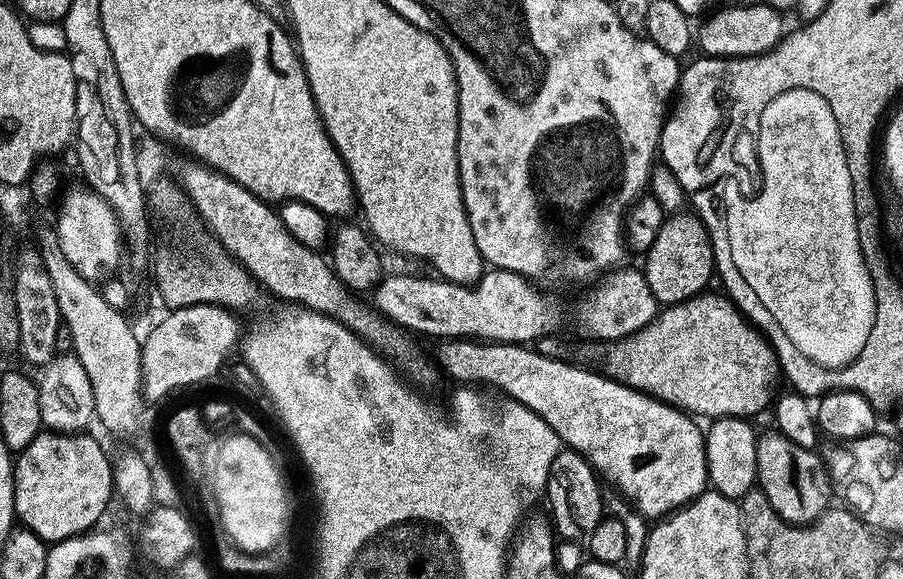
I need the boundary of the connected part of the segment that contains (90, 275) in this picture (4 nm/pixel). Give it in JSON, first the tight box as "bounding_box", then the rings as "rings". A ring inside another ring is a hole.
{"bounding_box":[57,184,126,282],"rings":[[[86,184],[72,187],[63,195],[62,206],[58,208],[57,230],[66,258],[84,279],[98,282],[109,279],[126,254],[125,243],[118,218],[112,207]]]}

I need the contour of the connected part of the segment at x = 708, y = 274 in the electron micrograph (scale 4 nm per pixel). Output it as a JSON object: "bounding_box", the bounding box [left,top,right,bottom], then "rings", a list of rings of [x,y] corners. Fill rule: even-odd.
{"bounding_box":[644,212,716,308],"rings":[[[690,212],[671,215],[668,219],[665,219],[653,246],[647,251],[645,259],[647,260],[644,275],[650,284],[650,290],[653,291],[656,300],[666,308],[683,304],[705,293],[708,288],[706,286],[716,274],[715,252],[709,232],[701,219]]]}

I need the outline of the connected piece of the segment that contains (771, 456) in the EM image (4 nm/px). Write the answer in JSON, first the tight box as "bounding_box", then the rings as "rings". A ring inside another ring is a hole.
{"bounding_box":[759,432,834,527],"rings":[[[779,432],[759,439],[759,489],[766,494],[774,510],[788,524],[805,527],[820,520],[834,500],[834,489],[824,458],[813,449],[798,446]]]}

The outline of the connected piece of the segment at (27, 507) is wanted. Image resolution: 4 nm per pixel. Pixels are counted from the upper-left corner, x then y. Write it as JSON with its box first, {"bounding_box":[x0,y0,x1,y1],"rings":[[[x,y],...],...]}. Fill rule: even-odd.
{"bounding_box":[14,431,114,546],"rings":[[[45,431],[24,452],[19,453],[18,459],[15,461],[14,467],[16,469],[16,515],[19,523],[23,527],[30,529],[34,534],[38,534],[38,538],[42,538],[45,544],[51,546],[60,544],[64,540],[69,540],[75,536],[85,535],[97,527],[96,524],[108,512],[108,503],[114,500],[113,489],[113,461],[104,453],[104,448],[89,434],[77,435],[60,435],[57,432]]]}

